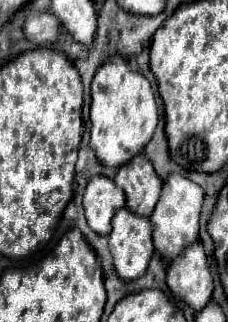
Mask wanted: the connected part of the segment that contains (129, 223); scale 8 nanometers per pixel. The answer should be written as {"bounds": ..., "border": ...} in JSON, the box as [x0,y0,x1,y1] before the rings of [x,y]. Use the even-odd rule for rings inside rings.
{"bounds":[109,208,155,282],"border":[[[121,208],[115,214],[115,218],[113,218],[113,230],[109,234],[109,250],[111,250],[115,272],[117,272],[117,276],[123,282],[137,280],[137,278],[141,278],[145,274],[145,270],[149,266],[149,260],[151,260],[151,256],[155,252],[153,242],[151,242],[151,232],[153,232],[153,226],[151,226],[149,218],[137,216],[137,214],[129,212],[127,208]]]}

